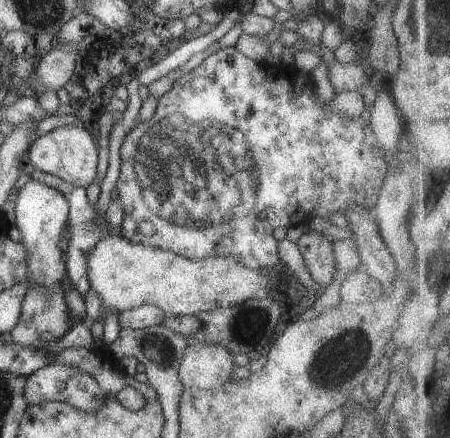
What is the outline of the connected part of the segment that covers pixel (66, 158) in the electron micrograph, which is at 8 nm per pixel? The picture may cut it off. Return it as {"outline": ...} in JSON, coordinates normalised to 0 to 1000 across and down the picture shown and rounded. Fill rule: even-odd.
{"outline":[[[182,283],[136,288],[96,306],[62,338],[64,365],[78,386],[129,404],[171,427],[196,429],[211,416],[218,381],[218,340],[198,299]]]}

